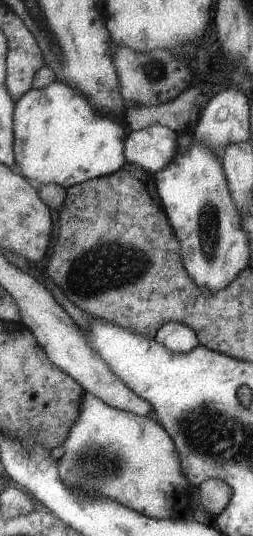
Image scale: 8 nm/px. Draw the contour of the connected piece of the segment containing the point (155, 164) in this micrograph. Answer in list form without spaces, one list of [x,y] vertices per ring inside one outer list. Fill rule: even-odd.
[[[163,125],[128,131],[124,141],[126,163],[132,163],[154,175],[173,159],[178,138],[179,134]]]

